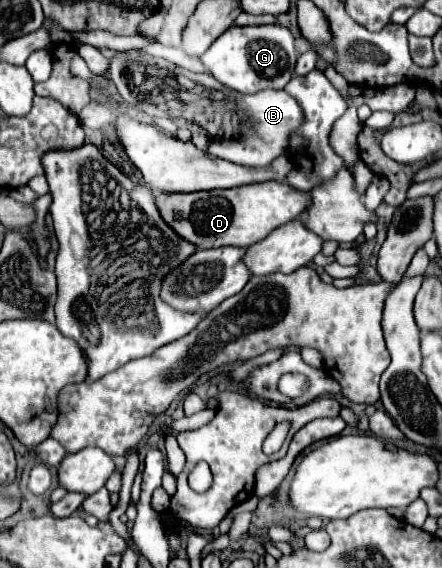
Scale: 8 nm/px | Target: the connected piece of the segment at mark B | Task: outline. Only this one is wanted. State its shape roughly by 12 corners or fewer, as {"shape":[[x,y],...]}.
{"shape":[[289,93],[239,94],[251,123],[239,141],[192,141],[245,167],[265,167],[287,151],[303,111]]}

